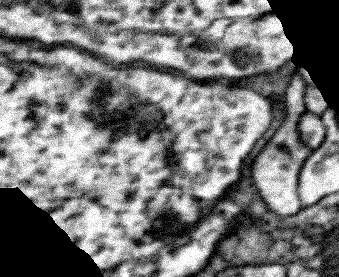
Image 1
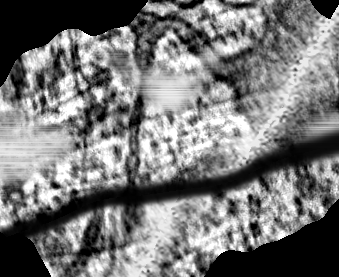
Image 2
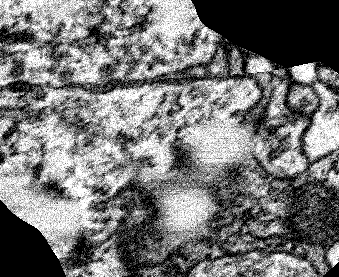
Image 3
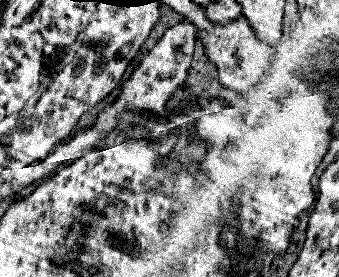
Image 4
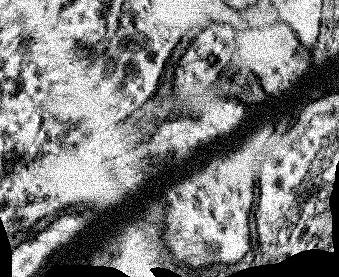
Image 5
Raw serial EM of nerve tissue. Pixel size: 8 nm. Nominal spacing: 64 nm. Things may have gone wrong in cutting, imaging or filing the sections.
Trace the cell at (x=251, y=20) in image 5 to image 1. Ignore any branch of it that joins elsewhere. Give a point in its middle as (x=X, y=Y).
(x=311, y=130)

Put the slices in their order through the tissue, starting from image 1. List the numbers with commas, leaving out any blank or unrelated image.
1, 2, 3, 4, 5

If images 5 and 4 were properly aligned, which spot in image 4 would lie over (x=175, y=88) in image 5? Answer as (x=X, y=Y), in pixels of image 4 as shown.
(x=139, y=86)

